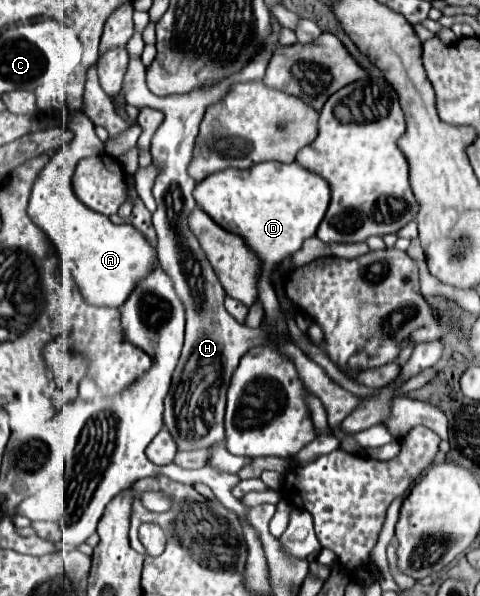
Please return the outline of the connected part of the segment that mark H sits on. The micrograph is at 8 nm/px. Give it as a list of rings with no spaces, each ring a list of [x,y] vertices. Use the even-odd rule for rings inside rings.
[[[270,16],[272,32],[266,36],[266,42],[250,58],[250,62],[230,78],[224,78],[218,84],[212,86],[200,86],[198,90],[192,90],[188,94],[174,94],[158,98],[146,88],[146,68],[140,58],[130,58],[128,68],[124,74],[124,98],[126,104],[132,106],[150,106],[164,112],[164,122],[156,130],[152,138],[152,162],[158,166],[158,178],[154,182],[154,198],[158,204],[158,210],[152,216],[156,234],[158,234],[158,260],[162,268],[170,274],[174,280],[174,288],[178,290],[178,296],[182,296],[182,302],[186,306],[186,340],[182,348],[182,356],[178,360],[178,366],[174,370],[172,386],[166,396],[166,410],[164,410],[164,424],[174,436],[178,450],[196,450],[204,448],[206,444],[218,442],[218,424],[224,424],[224,408],[226,408],[226,390],[230,384],[230,378],[238,366],[238,360],[252,348],[264,342],[268,334],[264,328],[246,328],[240,322],[234,322],[230,314],[226,314],[226,308],[222,308],[224,302],[224,288],[218,282],[204,250],[200,248],[198,240],[188,228],[188,214],[196,206],[192,190],[194,190],[194,178],[188,176],[186,168],[192,158],[194,140],[198,136],[200,120],[206,112],[206,108],[218,100],[224,98],[224,94],[240,82],[252,82],[262,80],[266,66],[272,58],[274,48],[280,44],[280,24],[274,16]]]

